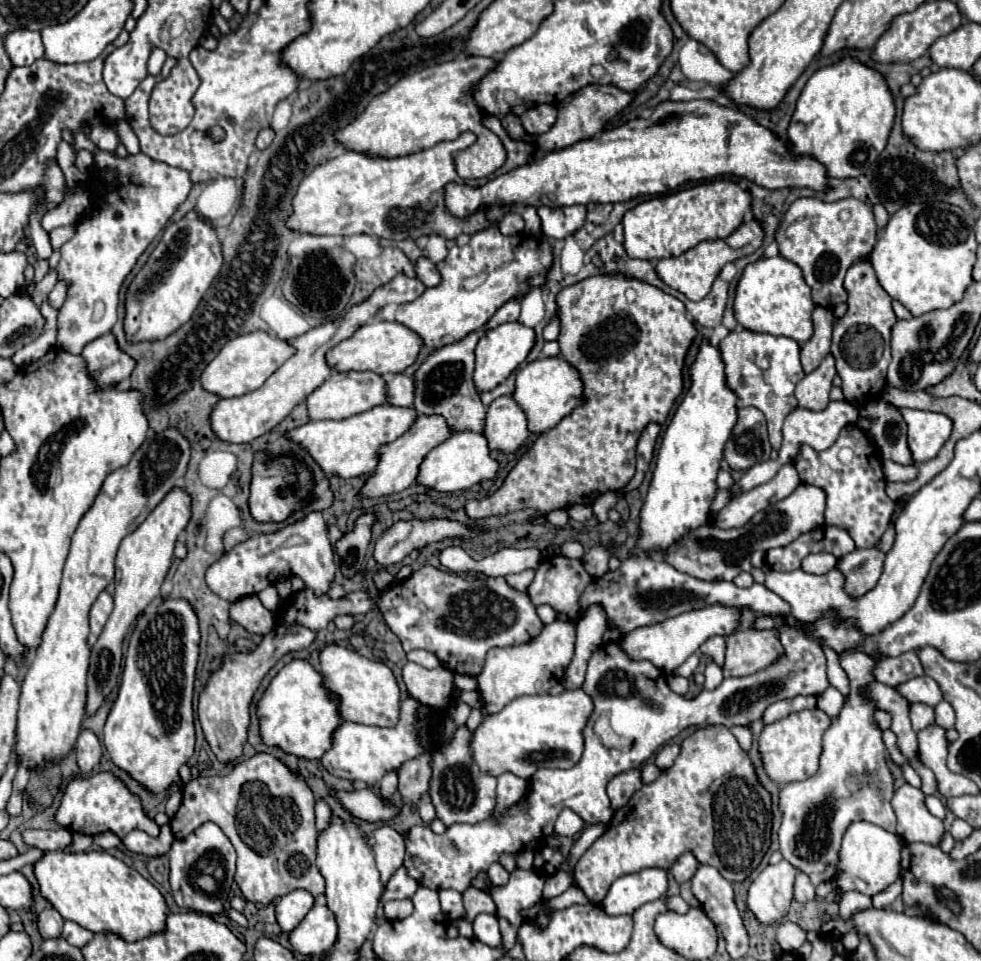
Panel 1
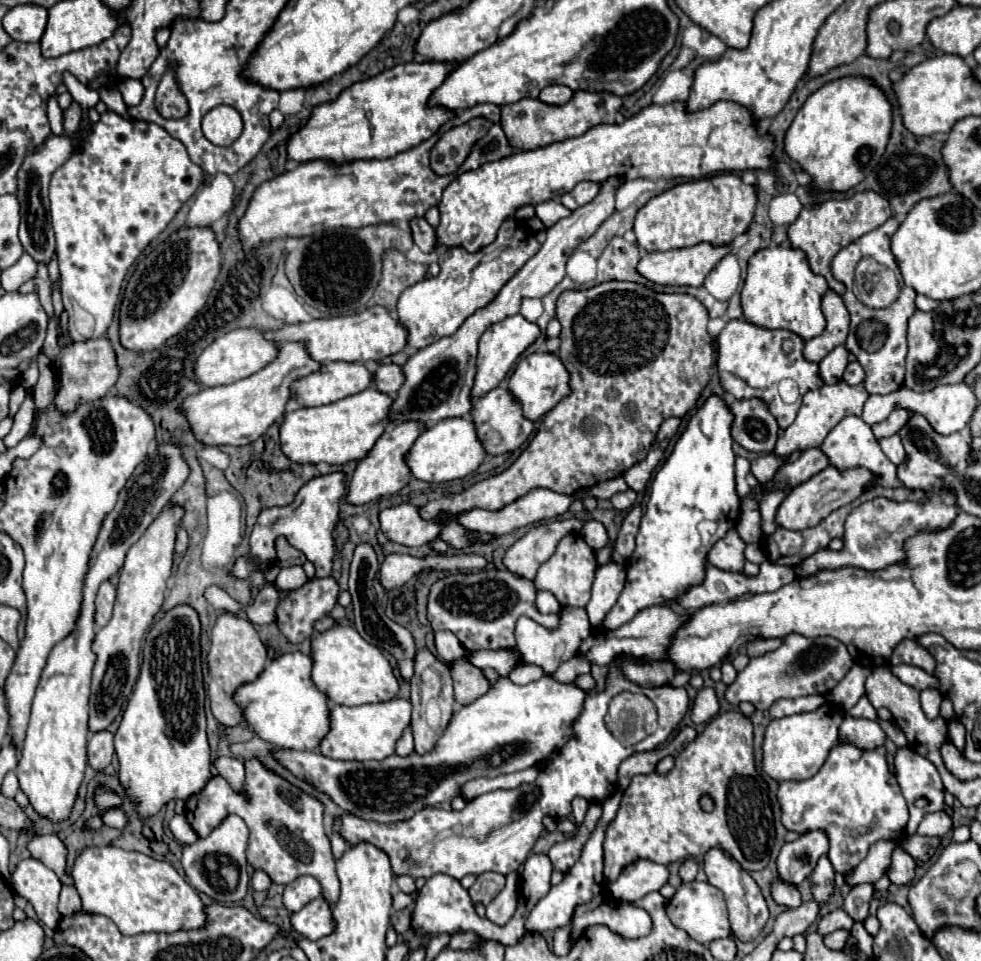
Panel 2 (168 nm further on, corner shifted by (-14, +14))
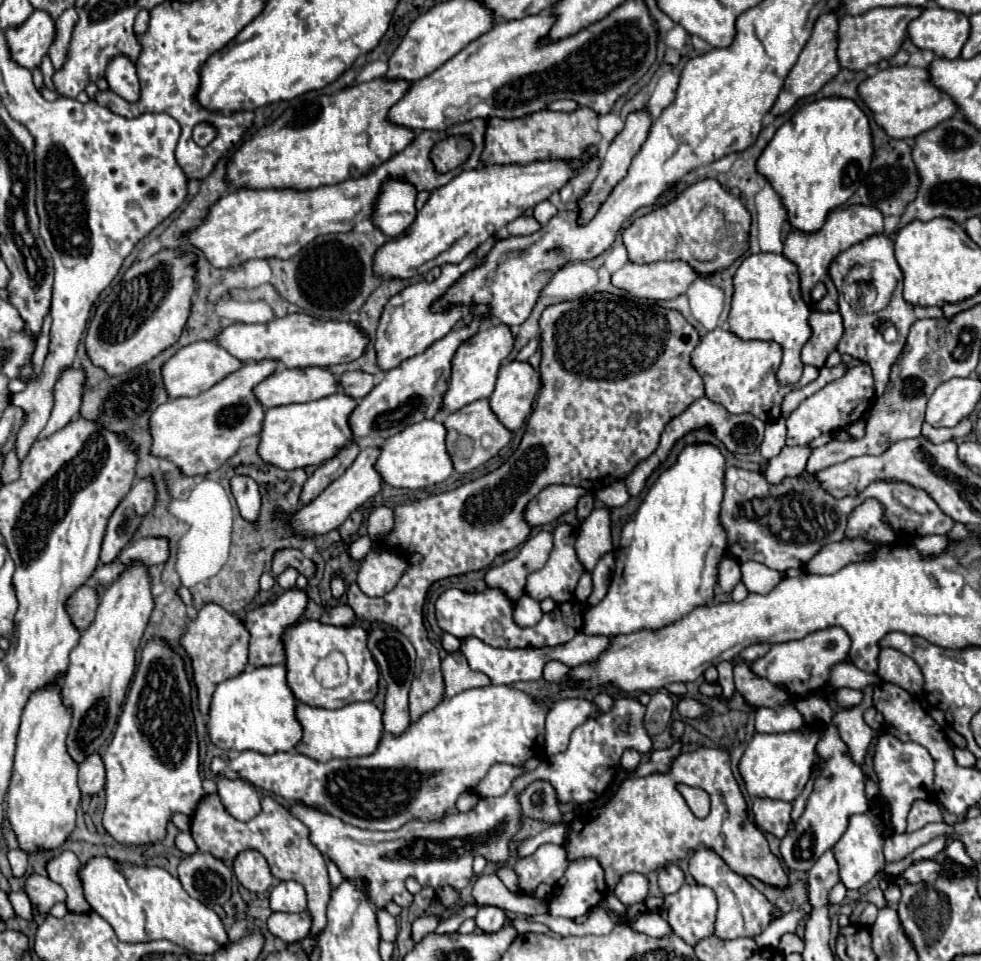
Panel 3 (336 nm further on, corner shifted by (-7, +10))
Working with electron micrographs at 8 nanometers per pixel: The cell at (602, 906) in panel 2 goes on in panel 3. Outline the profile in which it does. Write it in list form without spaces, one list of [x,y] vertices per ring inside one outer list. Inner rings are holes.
[[[646,912],[636,922],[632,922],[630,926],[632,926],[632,930],[648,934],[652,938],[660,938],[660,936],[666,936],[672,932],[670,924],[658,912]]]

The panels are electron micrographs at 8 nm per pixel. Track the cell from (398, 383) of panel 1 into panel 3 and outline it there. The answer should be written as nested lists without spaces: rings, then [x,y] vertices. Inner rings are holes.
[[[344,372],[338,378],[338,386],[344,394],[352,396],[354,400],[360,400],[374,388],[374,376],[366,372]]]

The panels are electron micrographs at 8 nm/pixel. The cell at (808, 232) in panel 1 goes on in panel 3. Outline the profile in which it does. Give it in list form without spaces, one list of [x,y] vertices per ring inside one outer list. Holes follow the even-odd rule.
[[[848,206],[848,208],[840,208],[828,214],[826,224],[822,226],[820,232],[814,234],[802,234],[798,230],[792,230],[786,236],[784,242],[784,256],[794,262],[798,266],[798,274],[800,274],[800,290],[804,296],[804,302],[818,312],[838,312],[838,292],[836,286],[830,280],[830,262],[844,250],[848,250],[850,246],[864,242],[866,238],[874,236],[874,234],[882,234],[884,232],[884,222],[882,222],[882,212],[878,208],[870,208],[870,206]],[[816,282],[824,282],[828,288],[828,294],[818,300],[812,302],[810,298],[810,290],[816,286]]]

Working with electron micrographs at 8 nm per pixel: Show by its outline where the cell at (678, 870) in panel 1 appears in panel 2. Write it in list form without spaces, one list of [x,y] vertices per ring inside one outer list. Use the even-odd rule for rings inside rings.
[[[689,858],[689,860],[685,860],[683,864],[681,864],[681,868],[679,868],[679,874],[681,874],[681,880],[683,882],[691,882],[691,880],[695,880],[695,876],[697,876],[697,862],[693,860],[693,858]]]

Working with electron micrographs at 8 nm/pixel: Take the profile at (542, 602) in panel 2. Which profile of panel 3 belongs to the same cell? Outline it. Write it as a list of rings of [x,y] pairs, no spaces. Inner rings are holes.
[[[524,594],[516,604],[514,604],[514,614],[512,614],[514,622],[522,628],[526,626],[534,626],[540,618],[542,618],[542,610],[540,604],[536,600],[532,600],[528,594]]]

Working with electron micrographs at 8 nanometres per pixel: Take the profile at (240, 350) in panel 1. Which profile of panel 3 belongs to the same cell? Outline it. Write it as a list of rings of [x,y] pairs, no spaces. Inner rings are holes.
[[[208,340],[208,342],[194,342],[194,344],[188,344],[188,346],[180,348],[180,352],[176,352],[170,360],[164,362],[164,368],[162,368],[164,388],[168,392],[168,398],[198,396],[200,392],[212,388],[222,378],[226,378],[228,374],[238,370],[240,366],[242,366],[240,360],[230,356],[224,348],[220,348],[212,340]]]

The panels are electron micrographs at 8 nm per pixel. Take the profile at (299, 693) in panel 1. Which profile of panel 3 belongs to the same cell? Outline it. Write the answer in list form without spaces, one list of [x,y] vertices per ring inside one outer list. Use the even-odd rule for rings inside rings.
[[[284,666],[248,668],[240,676],[216,686],[212,696],[206,732],[222,750],[254,750],[260,754],[276,754],[294,750],[302,738],[302,726],[294,716],[296,698],[286,684]]]

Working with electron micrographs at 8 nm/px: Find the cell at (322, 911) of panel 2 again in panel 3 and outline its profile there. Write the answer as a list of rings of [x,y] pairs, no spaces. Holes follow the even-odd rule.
[[[272,912],[266,924],[268,924],[270,934],[274,934],[276,938],[280,938],[286,944],[294,944],[308,936],[312,920],[310,920],[308,912],[298,912],[298,914]]]

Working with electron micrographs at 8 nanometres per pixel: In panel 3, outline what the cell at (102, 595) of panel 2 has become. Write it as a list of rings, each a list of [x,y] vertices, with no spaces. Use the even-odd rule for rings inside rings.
[[[90,584],[80,586],[66,602],[66,612],[78,630],[84,630],[88,628],[88,624],[92,624],[96,608],[98,608],[98,596]]]

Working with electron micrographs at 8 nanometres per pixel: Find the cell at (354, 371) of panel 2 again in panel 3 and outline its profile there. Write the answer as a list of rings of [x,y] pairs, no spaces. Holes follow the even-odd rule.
[[[278,368],[256,386],[262,408],[312,402],[338,392],[338,380],[324,368]]]

